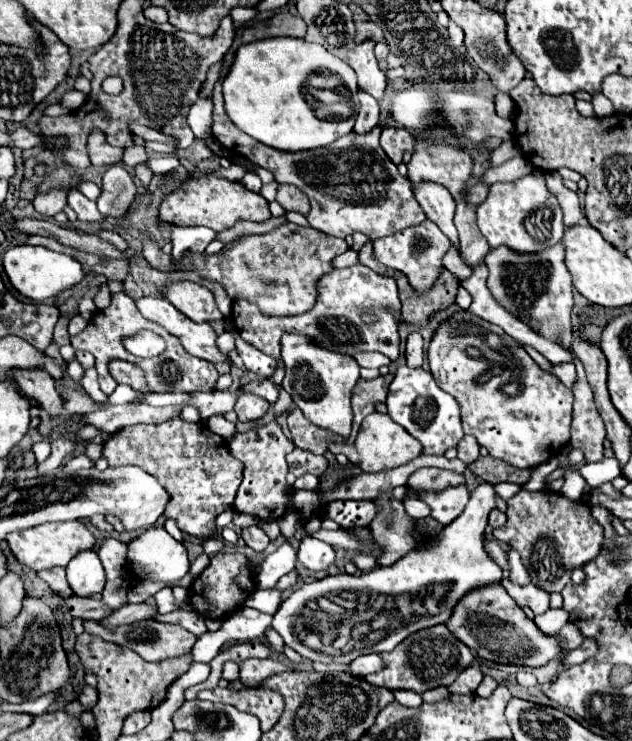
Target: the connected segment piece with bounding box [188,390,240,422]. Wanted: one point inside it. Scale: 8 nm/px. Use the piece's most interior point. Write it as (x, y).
(209, 403)

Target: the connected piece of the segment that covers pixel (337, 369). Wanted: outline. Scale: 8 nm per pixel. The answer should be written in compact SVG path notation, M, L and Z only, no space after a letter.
M284 334L280 344L282 358L286 364L282 388L292 396L296 406L304 412L304 416L310 422L346 438L352 426L350 392L356 384L356 378L360 378L358 362L352 356L320 348L314 344L314 340L300 334Z

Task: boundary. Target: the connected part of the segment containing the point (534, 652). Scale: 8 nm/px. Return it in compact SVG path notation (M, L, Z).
M488 584L470 590L454 606L448 630L464 642L476 656L498 662L498 664L520 664L520 666L544 666L552 658L560 656L558 636L544 636L526 614L516 608L516 602L508 596L502 584Z

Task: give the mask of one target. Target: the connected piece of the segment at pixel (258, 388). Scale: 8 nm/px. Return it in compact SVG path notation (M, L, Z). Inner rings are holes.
M268 378L268 380L254 380L254 382L250 382L250 384L246 384L244 388L240 388L240 392L250 392L250 394L256 394L256 396L260 396L260 398L264 398L266 402L270 402L270 404L274 404L276 400L278 400L278 390L276 390L276 386L272 384L272 380Z

